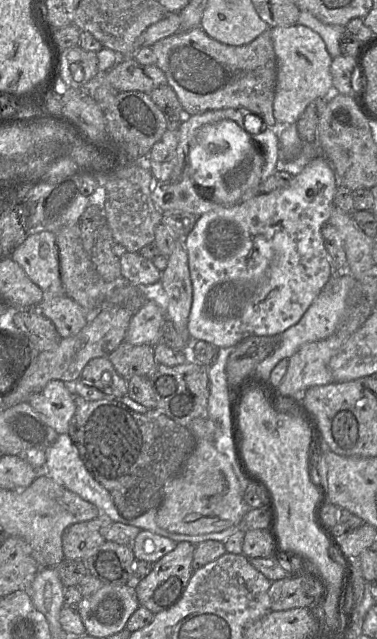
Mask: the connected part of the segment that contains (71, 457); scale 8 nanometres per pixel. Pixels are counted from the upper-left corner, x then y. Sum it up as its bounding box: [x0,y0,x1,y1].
[40,433,244,545]

